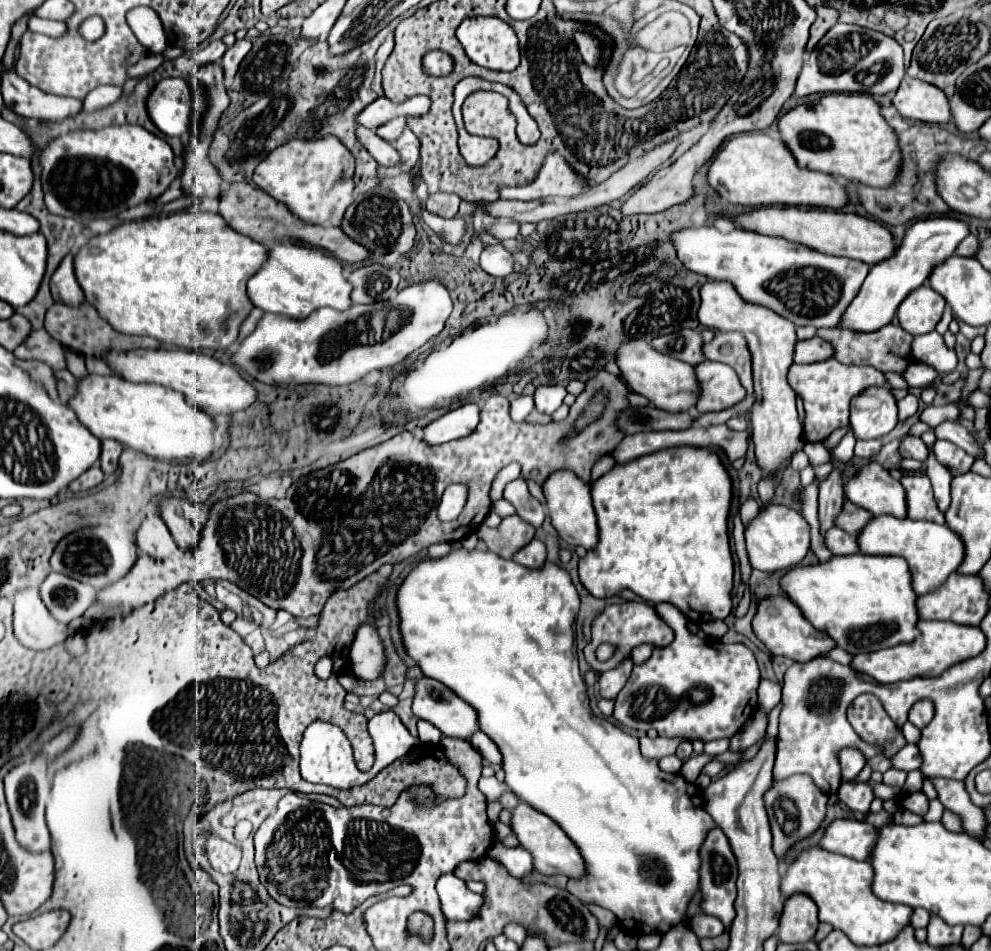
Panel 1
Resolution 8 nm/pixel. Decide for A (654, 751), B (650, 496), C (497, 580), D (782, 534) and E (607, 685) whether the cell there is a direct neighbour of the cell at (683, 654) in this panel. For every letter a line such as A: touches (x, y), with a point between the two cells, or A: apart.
A: touches (668, 737)
B: touches (677, 609)
C: touches (623, 727)
D: apart
E: touches (625, 682)

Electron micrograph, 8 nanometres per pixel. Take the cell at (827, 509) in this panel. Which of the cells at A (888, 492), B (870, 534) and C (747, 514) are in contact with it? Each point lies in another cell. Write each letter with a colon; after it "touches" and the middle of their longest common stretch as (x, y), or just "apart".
A: touches (844, 489)
B: apart
C: apart

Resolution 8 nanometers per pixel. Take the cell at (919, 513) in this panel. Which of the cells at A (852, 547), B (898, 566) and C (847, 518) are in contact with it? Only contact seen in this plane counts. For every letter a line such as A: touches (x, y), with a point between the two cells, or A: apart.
A: apart
B: apart
C: apart

